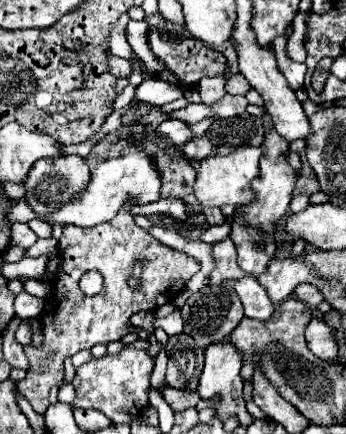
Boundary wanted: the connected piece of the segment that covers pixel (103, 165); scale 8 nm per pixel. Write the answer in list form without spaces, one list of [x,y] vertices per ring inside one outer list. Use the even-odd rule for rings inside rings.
[[[146,151],[126,153],[116,159],[100,161],[92,167],[92,177],[88,183],[88,189],[82,195],[76,195],[72,203],[64,205],[60,211],[50,215],[50,219],[44,219],[46,223],[62,223],[62,225],[80,225],[80,227],[94,227],[104,221],[110,221],[112,215],[116,215],[126,203],[132,205],[146,205],[160,201],[160,189],[162,189],[162,177],[158,171],[156,161]]]

